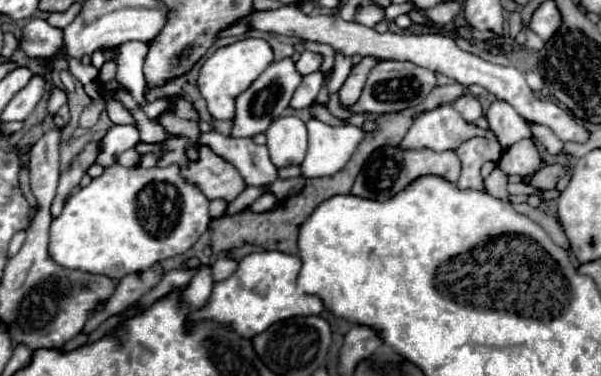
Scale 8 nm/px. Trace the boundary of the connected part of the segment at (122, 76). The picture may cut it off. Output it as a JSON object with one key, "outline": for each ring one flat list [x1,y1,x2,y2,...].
{"outline":[[129,41,121,47,109,49,109,51,95,51,91,55,91,63,97,69,101,69,105,63,117,63,117,81,123,83,127,87,127,91,131,93,133,99,137,99,137,95,143,95,143,87,145,87,145,79,143,79,143,59,147,55,147,43,141,41]]}

